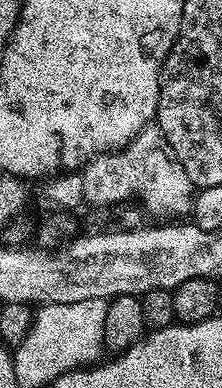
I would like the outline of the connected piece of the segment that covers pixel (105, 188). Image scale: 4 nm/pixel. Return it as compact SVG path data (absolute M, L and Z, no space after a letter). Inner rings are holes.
M147 127L131 139L121 149L99 153L90 158L81 170L80 176L83 183L83 198L94 205L114 205L117 201L126 201L129 197L139 197L154 213L186 213L192 209L192 198L196 187L188 179L188 171L176 159L168 139L157 127Z

